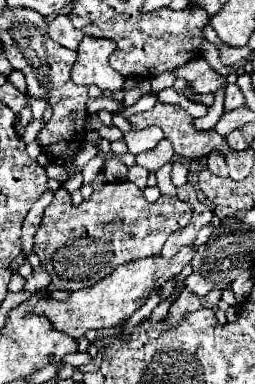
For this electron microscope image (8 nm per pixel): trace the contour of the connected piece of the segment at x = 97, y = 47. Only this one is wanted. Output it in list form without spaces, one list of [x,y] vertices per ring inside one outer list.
[[[84,37],[78,47],[78,61],[72,67],[72,81],[78,85],[96,85],[102,91],[120,91],[126,79],[108,63],[114,49],[116,43],[112,39]]]

